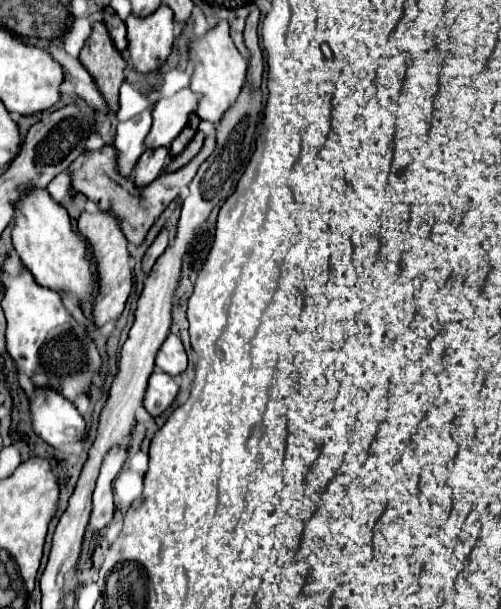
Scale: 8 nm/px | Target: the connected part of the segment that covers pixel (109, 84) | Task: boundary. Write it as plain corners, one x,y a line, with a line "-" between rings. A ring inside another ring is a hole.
102,21
94,23
92,35
80,51
80,63
84,63
86,71
96,79
96,87
104,91
108,107
112,107
112,111
118,111
118,89
124,83
126,61
114,47

